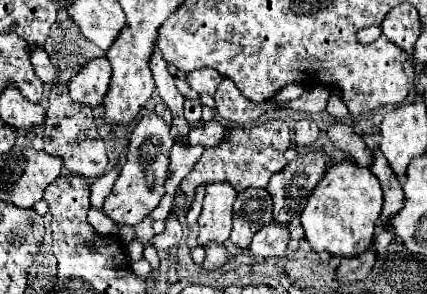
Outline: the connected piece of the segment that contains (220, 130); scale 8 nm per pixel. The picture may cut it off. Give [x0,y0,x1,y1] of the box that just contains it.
[187,119,227,147]

